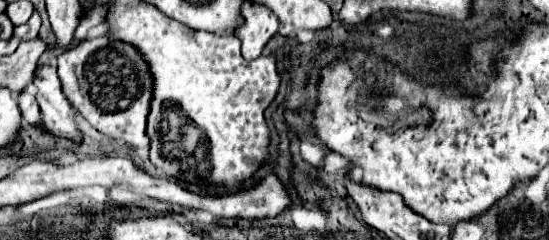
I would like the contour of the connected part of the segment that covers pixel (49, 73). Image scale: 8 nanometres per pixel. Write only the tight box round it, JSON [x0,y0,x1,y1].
[34,67,82,145]

